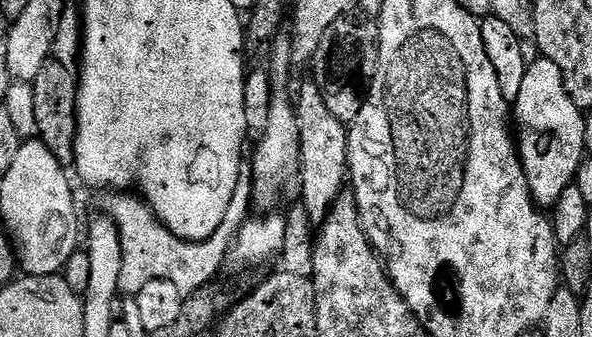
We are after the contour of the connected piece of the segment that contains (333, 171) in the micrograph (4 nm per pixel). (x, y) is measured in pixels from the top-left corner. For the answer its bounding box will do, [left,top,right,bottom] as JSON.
[295,79,349,227]

